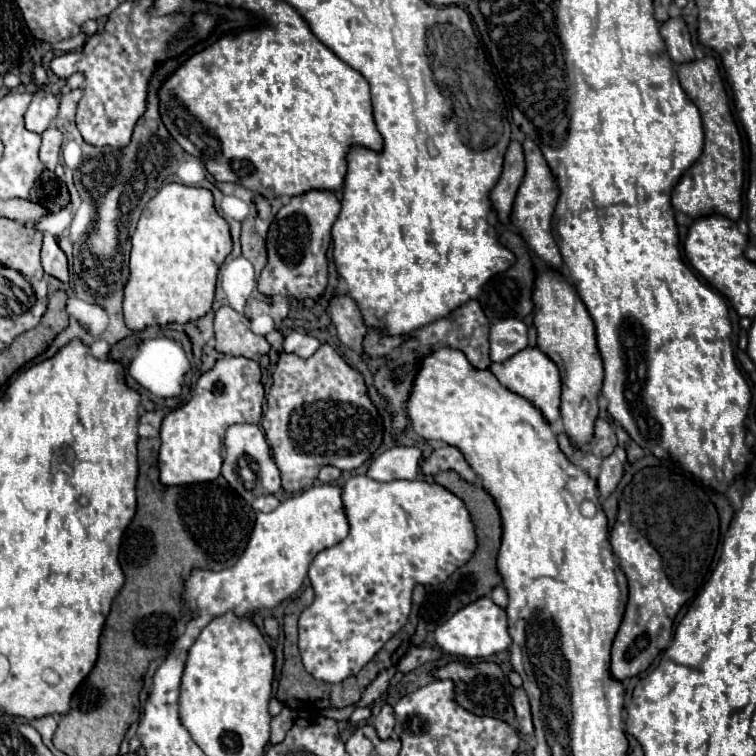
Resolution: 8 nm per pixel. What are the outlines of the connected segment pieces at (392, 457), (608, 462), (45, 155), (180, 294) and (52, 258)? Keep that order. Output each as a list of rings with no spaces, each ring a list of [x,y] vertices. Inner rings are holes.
[[[392,447],[380,453],[368,467],[368,477],[376,481],[394,481],[394,479],[416,479],[420,463],[418,447]]]
[[[617,446],[612,455],[602,461],[600,475],[598,475],[598,493],[602,499],[606,499],[616,489],[616,485],[620,483],[620,479],[624,475],[626,459],[626,451]]]
[[[48,127],[42,133],[42,145],[40,145],[40,161],[46,165],[46,169],[54,171],[54,167],[60,163],[60,145],[62,145],[62,133],[56,127]]]
[[[182,183],[164,185],[158,195],[146,203],[132,235],[130,279],[124,287],[124,319],[128,329],[142,331],[148,325],[166,325],[172,321],[188,323],[204,317],[212,309],[218,269],[230,251],[230,227],[216,213],[212,193],[208,189],[188,187]]]
[[[44,233],[44,241],[42,241],[42,267],[44,273],[56,277],[62,283],[68,283],[68,263],[66,263],[66,255],[62,253],[62,249],[58,247],[58,243],[54,241],[54,237],[50,233]]]

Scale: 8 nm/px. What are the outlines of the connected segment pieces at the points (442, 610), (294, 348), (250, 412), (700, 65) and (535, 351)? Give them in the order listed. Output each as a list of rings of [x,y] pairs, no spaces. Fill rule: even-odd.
[[[444,471],[444,473],[434,475],[434,483],[440,485],[440,487],[446,487],[450,493],[460,497],[462,503],[466,505],[466,509],[470,513],[470,519],[474,523],[474,531],[476,531],[476,551],[474,551],[474,555],[470,557],[470,561],[464,567],[460,567],[456,573],[452,573],[452,577],[448,577],[440,585],[428,589],[426,599],[422,603],[422,609],[420,609],[420,617],[422,617],[422,621],[426,623],[426,627],[430,631],[434,627],[442,625],[446,619],[450,619],[450,615],[454,615],[462,607],[474,603],[474,599],[490,595],[490,591],[496,585],[502,583],[502,577],[500,577],[500,573],[496,569],[496,557],[498,557],[498,549],[500,549],[502,527],[500,527],[500,513],[496,509],[494,499],[484,491],[484,487],[466,483],[454,471]]]
[[[292,331],[286,339],[284,339],[284,351],[286,353],[294,353],[302,359],[308,359],[310,355],[314,355],[314,351],[320,347],[320,341],[316,337],[310,337],[306,333],[298,333]]]
[[[232,355],[218,359],[208,373],[200,375],[192,401],[188,401],[176,411],[170,411],[162,421],[162,429],[160,429],[162,445],[158,453],[160,481],[164,485],[188,485],[188,483],[214,481],[220,475],[222,445],[224,445],[226,429],[232,423],[258,423],[262,417],[262,403],[264,403],[264,387],[260,381],[258,363],[246,357],[232,357]]]
[[[704,57],[702,61],[678,65],[678,77],[688,99],[698,107],[702,115],[704,151],[702,157],[688,169],[688,173],[674,187],[672,205],[676,211],[686,213],[692,219],[698,219],[702,215],[724,215],[736,221],[742,213],[740,193],[744,183],[744,149],[738,127],[728,107],[728,97],[724,91],[718,65],[712,57]]]
[[[526,347],[524,351],[520,351],[518,355],[510,357],[504,363],[492,363],[490,371],[506,389],[534,403],[534,407],[542,411],[542,417],[546,419],[546,423],[550,425],[556,423],[556,419],[560,417],[560,371],[556,363],[548,355],[544,355],[538,347]]]

